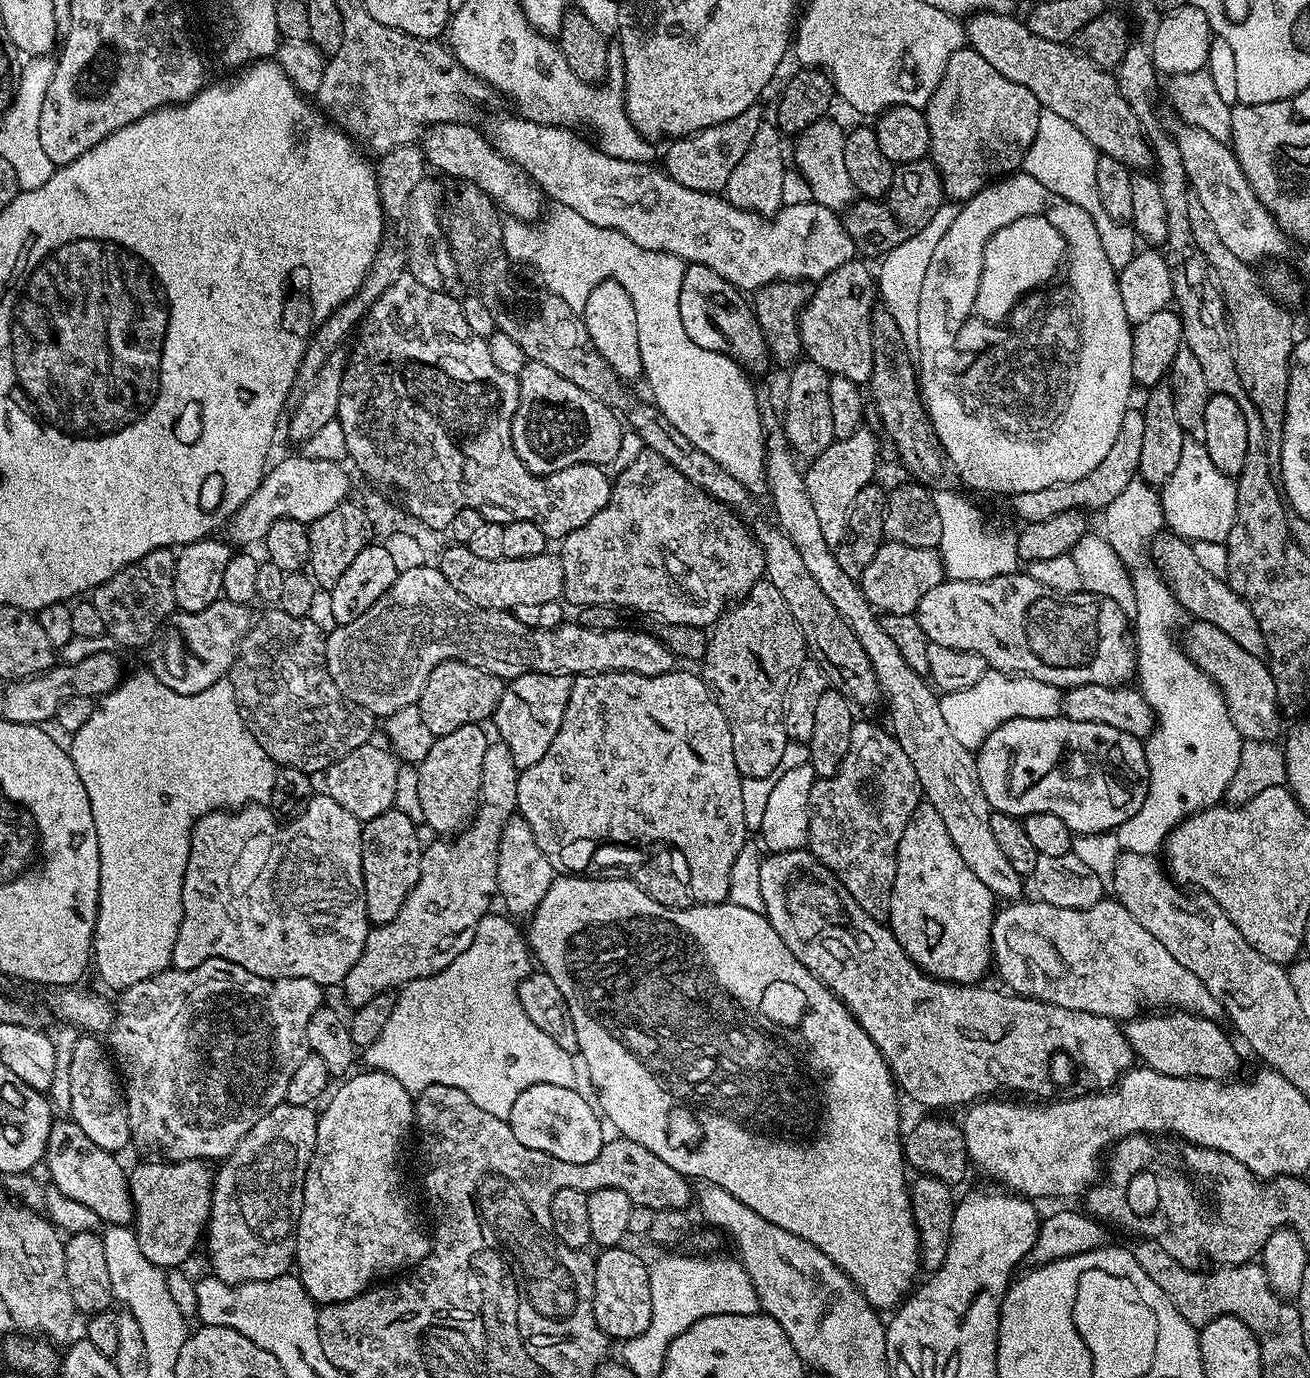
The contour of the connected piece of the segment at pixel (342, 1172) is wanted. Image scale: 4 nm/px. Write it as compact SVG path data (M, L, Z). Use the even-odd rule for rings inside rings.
M363 1070L364 1072L357 1071L355 1074L349 1075L347 1079L343 1081L344 1084L340 1089L337 1090L336 1093L333 1091L331 1095L327 1097L328 1105L324 1108L324 1113L321 1111L319 1113L317 1122L316 1122L316 1145L314 1146L314 1150L312 1151L312 1157L310 1158L310 1166L306 1170L306 1178L304 1179L304 1197L302 1198L302 1210L300 1211L300 1221L298 1222L298 1226L296 1227L296 1258L294 1261L295 1271L298 1273L300 1277L300 1281L302 1282L302 1286L306 1291L308 1291L308 1296L312 1300L316 1301L317 1305L323 1306L325 1304L337 1304L338 1302L342 1302L343 1300L349 1300L350 1298L354 1298L358 1294L362 1294L363 1292L367 1292L369 1288L373 1287L374 1282L379 1281L381 1278L379 1276L384 1276L387 1272L396 1272L399 1273L401 1270L411 1270L416 1267L417 1264L420 1263L421 1260L426 1259L429 1252L432 1250L432 1242L429 1236L429 1233L426 1231L425 1225L424 1228L420 1224L416 1224L416 1212L412 1209L412 1200L408 1197L408 1192L404 1189L404 1172L400 1169L400 1143L404 1140L404 1135L407 1132L411 1133L414 1128L414 1096L413 1093L410 1093L406 1090L406 1086L402 1086L402 1082L398 1082L398 1078L394 1078L390 1074L386 1074L385 1072L377 1072L375 1070Z

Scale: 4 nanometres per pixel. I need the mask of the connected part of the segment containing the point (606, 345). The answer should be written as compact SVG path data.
M603 280L590 290L582 319L598 354L614 370L614 374L625 382L640 380L644 367L638 342L638 322L634 314L634 302L630 302L630 294L618 286L613 280Z

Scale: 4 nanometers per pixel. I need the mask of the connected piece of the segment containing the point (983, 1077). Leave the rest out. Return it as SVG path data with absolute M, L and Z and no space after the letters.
M799 850L765 855L760 862L760 876L762 902L764 903L763 913L774 926L774 930L778 930L782 942L786 942L786 946L794 954L794 958L798 958L798 962L802 962L802 966L806 966L806 970L810 970L831 990L834 996L847 1006L852 1017L862 1026L862 1030L866 1030L866 1034L870 1034L874 1046L878 1046L888 1068L892 1071L892 1079L896 1081L899 1091L905 1097L908 1095L914 1103L928 1108L924 1110L944 1110L940 1108L952 1108L955 1104L971 1105L973 1102L987 1097L991 1093L988 1091L995 1084L1005 1084L1008 1088L1021 1088L1024 1092L1036 1092L1048 1080L1048 1071L1052 1068L1052 1055L1055 1052L1065 1052L1072 1059L1072 1064L1076 1067L1076 1080L1084 1087L1081 1088L1084 1090L1107 1090L1115 1085L1123 1073L1133 1067L1132 1047L1128 1044L1128 1039L1124 1037L1123 1027L1120 1027L1117 1021L1111 1020L1109 1016L1099 1016L1082 1010L1070 1010L1066 1006L1049 1004L1047 1000L1032 1000L1029 996L1017 996L1004 990L995 992L992 988L980 988L984 986L979 983L951 984L949 980L936 980L932 976L926 976L924 971L904 953L898 938L892 933L887 923L866 914L866 910L862 910L862 906L858 906L858 902L854 902L850 890L846 890L846 886L842 886L839 878L830 870L826 870L826 866L822 866L822 862L818 862L818 858L814 858L811 852Z

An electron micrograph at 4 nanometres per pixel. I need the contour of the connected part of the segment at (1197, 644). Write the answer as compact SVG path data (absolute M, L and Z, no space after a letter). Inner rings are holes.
M1192 620L1183 632L1184 652L1215 682L1218 690L1228 701L1228 713L1230 722L1234 722L1234 730L1238 730L1238 734L1244 740L1275 741L1275 736L1280 732L1282 713L1280 703L1276 701L1272 670L1267 663L1261 657L1242 650L1238 642L1234 642L1228 634L1218 630L1218 626L1210 626L1210 622Z

